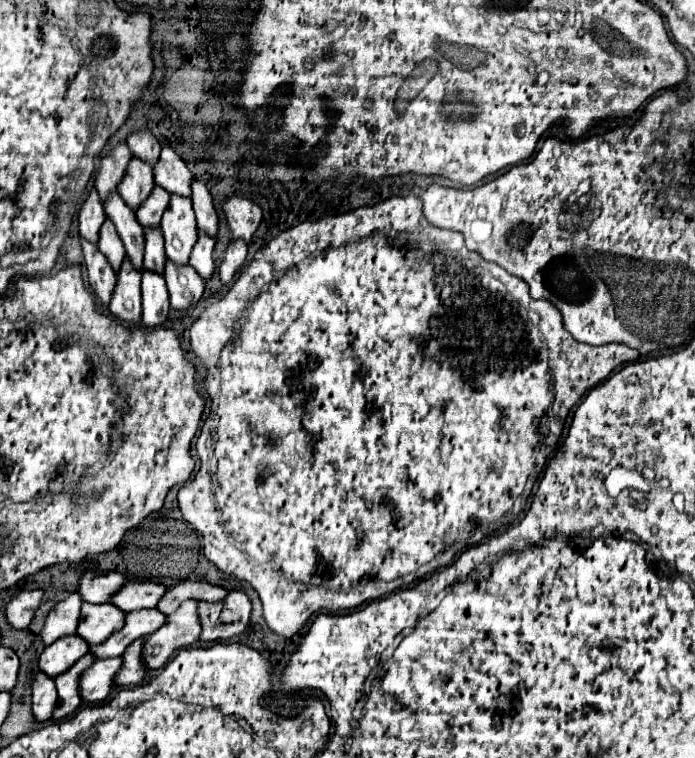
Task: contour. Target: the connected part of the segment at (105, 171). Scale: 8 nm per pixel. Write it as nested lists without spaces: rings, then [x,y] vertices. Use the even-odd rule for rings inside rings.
[[[117,144],[99,164],[97,172],[95,172],[95,188],[101,196],[101,200],[105,200],[111,192],[117,190],[119,180],[125,174],[125,168],[131,160],[131,152],[127,148],[127,144]]]

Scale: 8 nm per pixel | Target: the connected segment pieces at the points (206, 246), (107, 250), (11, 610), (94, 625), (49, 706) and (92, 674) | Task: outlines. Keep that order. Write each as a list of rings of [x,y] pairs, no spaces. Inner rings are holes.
[[[199,230],[199,240],[197,240],[195,248],[191,250],[191,260],[189,260],[189,264],[191,264],[191,266],[199,272],[199,276],[205,278],[205,280],[211,278],[213,268],[215,268],[215,266],[213,266],[213,258],[211,258],[213,248],[215,248],[215,238],[211,238],[211,236],[207,236],[205,232]]]
[[[111,220],[103,222],[103,228],[99,230],[97,246],[107,256],[107,260],[113,266],[113,270],[117,272],[121,262],[123,262],[123,258],[125,258],[125,248],[123,248],[123,242],[119,240],[119,234],[115,232],[115,226],[111,224]]]
[[[31,590],[31,592],[19,592],[7,606],[5,606],[5,616],[11,628],[27,628],[29,622],[33,620],[35,610],[39,608],[43,600],[43,590]]]
[[[83,602],[79,628],[75,634],[87,640],[87,644],[101,644],[103,640],[107,640],[107,636],[123,628],[123,620],[125,620],[125,612],[119,612],[119,608],[115,608],[113,604],[97,606]]]
[[[37,674],[35,680],[31,682],[31,694],[33,694],[33,720],[35,722],[47,722],[51,720],[51,714],[57,706],[57,692],[55,692],[55,682],[45,676]]]
[[[121,658],[97,660],[83,672],[79,678],[79,696],[83,696],[83,704],[99,704],[109,698],[113,690],[113,676],[121,666]]]

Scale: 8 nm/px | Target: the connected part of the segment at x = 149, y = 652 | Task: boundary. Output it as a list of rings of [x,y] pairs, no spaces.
[[[187,600],[173,614],[167,616],[165,624],[157,632],[145,638],[141,662],[147,670],[163,668],[177,650],[197,642],[201,634],[197,604],[199,602],[195,600]]]

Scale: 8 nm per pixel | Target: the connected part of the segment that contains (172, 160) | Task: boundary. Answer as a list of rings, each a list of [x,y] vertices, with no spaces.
[[[167,146],[161,148],[161,156],[153,168],[153,174],[155,174],[155,184],[165,188],[167,192],[173,192],[185,198],[191,196],[193,174],[189,172],[187,164],[173,148],[167,148]]]

